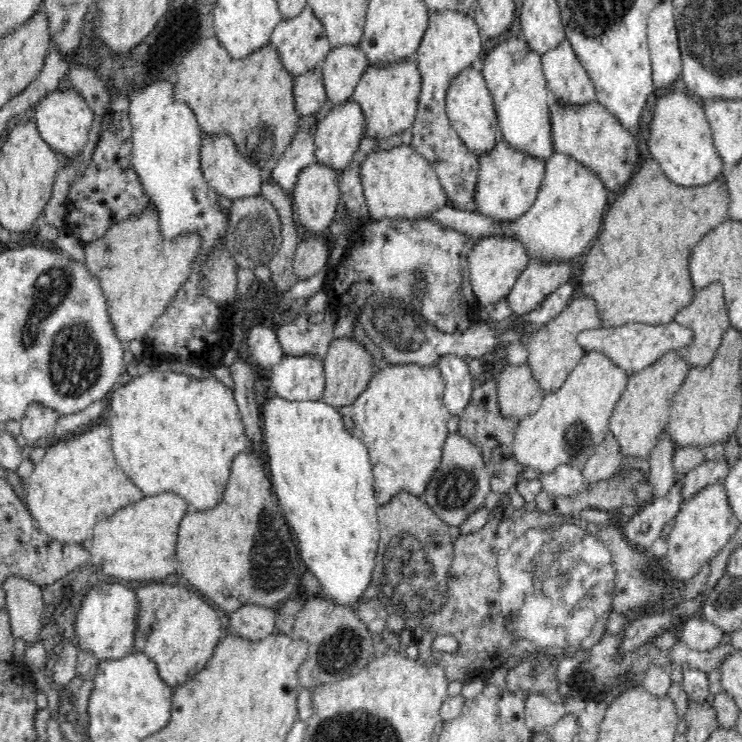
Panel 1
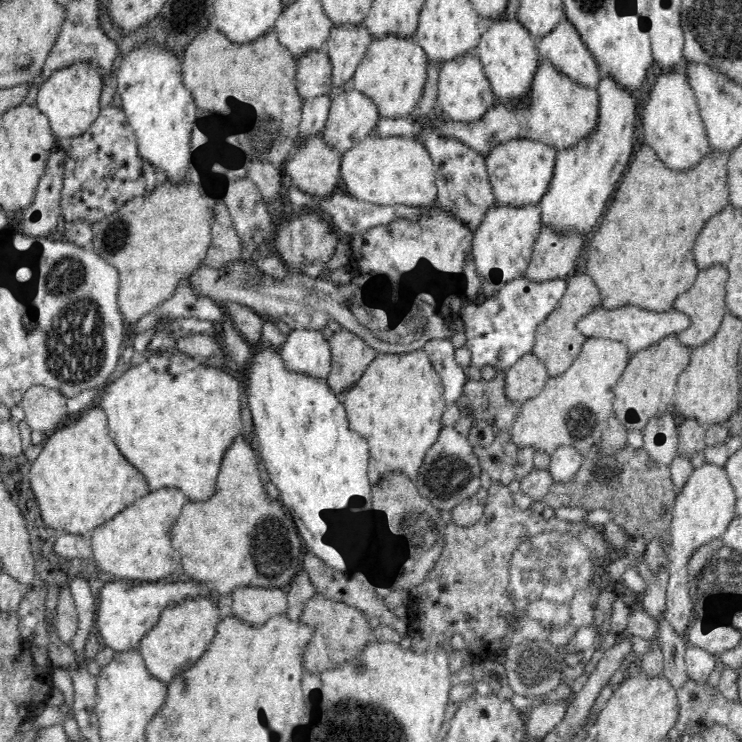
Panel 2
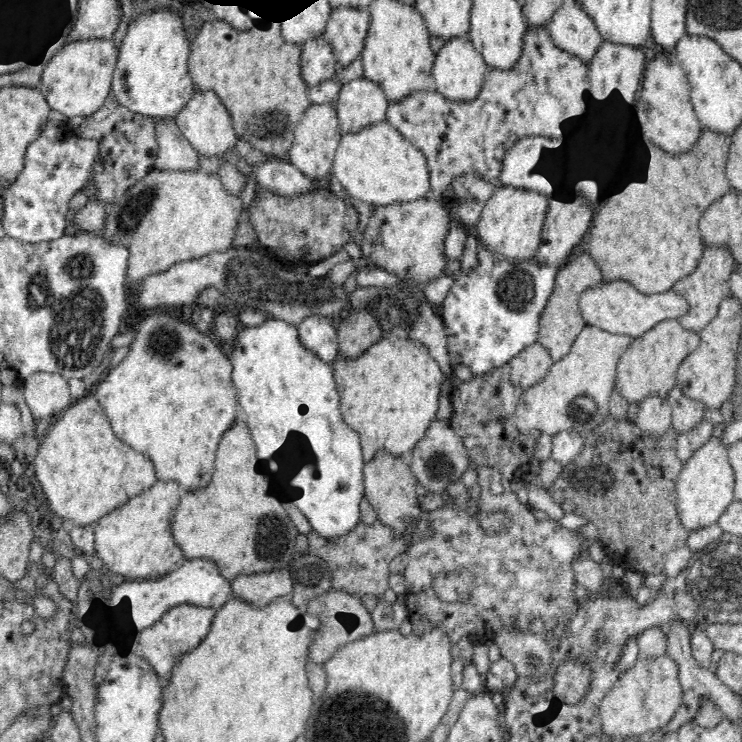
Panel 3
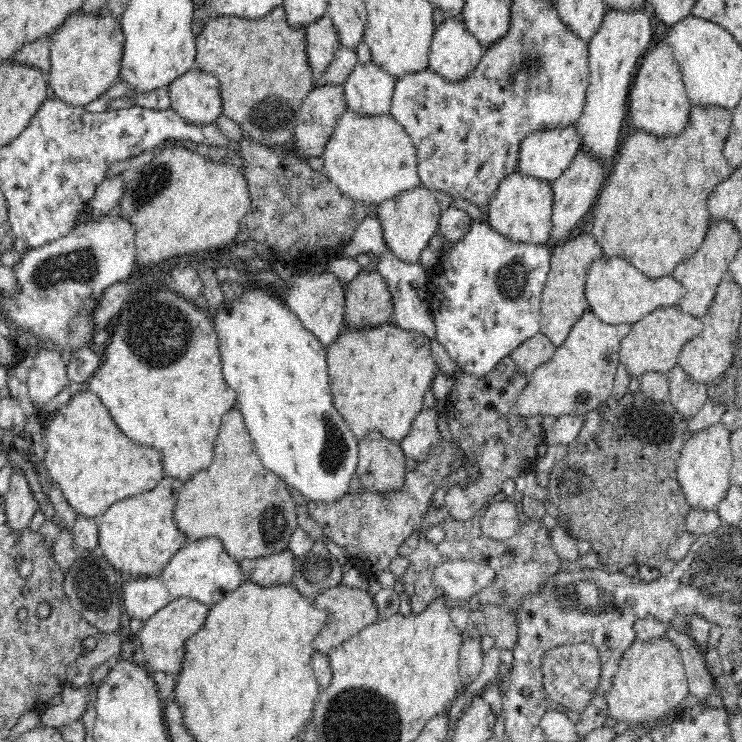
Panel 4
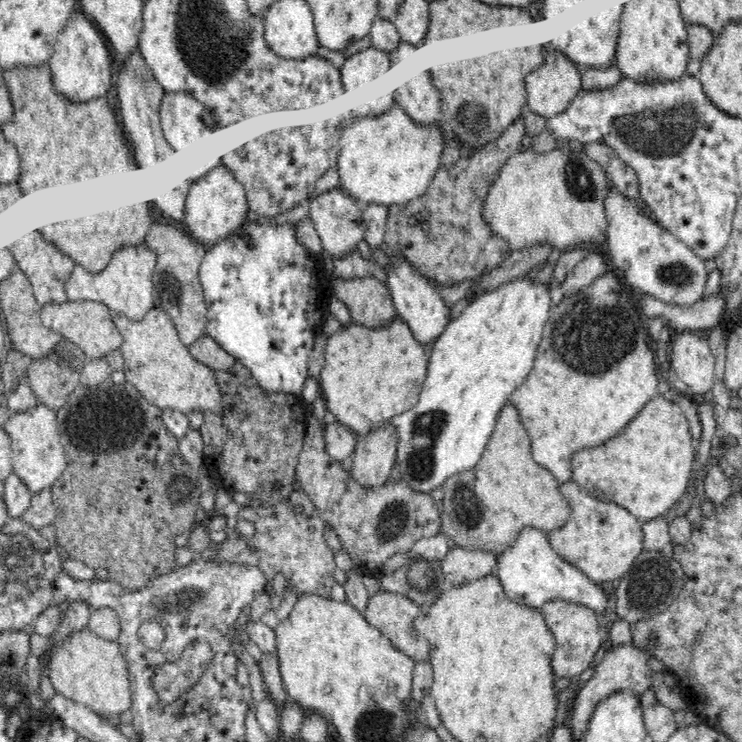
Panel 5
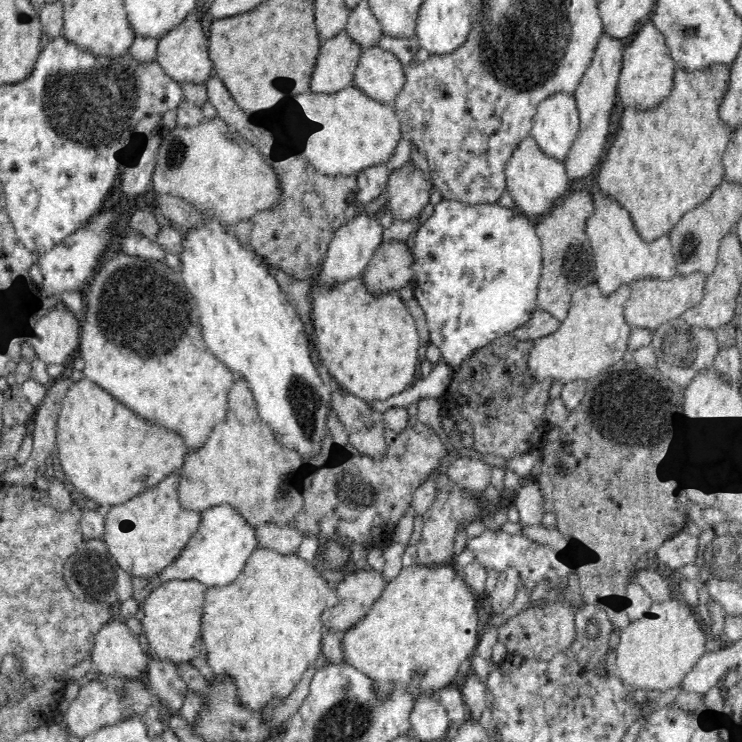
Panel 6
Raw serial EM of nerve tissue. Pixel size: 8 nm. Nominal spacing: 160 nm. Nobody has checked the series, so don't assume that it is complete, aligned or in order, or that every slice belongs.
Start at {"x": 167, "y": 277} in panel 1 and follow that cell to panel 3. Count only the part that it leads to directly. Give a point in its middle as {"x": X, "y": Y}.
{"x": 169, "y": 218}

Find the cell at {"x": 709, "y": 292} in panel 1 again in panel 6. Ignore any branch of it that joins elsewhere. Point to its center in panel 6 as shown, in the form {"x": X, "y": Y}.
{"x": 696, "y": 240}

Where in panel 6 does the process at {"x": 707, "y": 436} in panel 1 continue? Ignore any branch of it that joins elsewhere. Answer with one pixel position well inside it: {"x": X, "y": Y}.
{"x": 717, "y": 309}

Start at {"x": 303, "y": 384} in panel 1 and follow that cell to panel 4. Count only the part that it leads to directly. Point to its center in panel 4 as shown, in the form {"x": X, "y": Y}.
{"x": 319, "y": 300}

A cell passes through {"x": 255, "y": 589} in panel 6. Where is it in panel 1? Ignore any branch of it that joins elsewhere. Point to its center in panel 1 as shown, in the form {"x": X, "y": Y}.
{"x": 229, "y": 723}

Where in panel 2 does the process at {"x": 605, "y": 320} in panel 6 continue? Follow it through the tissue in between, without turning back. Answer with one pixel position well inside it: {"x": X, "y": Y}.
{"x": 574, "y": 410}

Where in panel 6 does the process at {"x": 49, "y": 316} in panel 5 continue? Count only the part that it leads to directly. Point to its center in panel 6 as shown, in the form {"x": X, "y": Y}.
{"x": 652, "y": 302}

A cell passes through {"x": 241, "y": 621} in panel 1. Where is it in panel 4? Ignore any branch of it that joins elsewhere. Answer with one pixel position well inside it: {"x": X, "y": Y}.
{"x": 277, "y": 569}

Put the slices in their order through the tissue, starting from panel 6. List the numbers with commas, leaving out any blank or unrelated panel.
6, 5, 4, 3, 2, 1

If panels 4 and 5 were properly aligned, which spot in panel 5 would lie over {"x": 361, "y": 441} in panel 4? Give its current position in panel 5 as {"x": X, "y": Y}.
{"x": 384, "y": 453}

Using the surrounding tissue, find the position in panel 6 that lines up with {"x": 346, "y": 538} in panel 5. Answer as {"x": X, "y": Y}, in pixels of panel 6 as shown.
{"x": 400, "y": 524}

